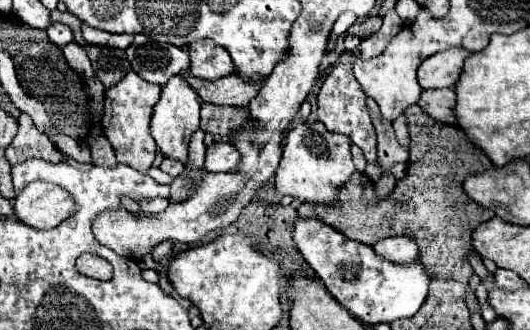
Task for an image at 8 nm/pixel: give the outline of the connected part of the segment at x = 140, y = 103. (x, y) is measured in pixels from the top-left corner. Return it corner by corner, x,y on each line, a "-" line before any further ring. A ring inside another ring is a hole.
129,72
119,84
115,84
105,92
105,112
101,118
103,132
115,150
117,162
127,164
143,174
151,168
157,150
155,140
149,132
149,120
151,120
153,104
159,100
159,94
161,94
161,86
145,82
135,72

